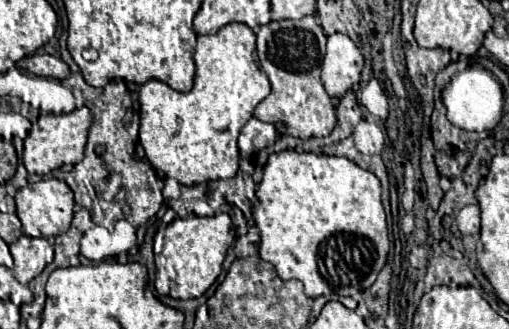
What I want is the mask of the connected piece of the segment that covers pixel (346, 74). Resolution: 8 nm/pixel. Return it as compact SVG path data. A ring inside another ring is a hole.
M346 34L328 36L328 48L322 62L322 82L332 98L342 98L358 80L364 68L360 48Z

